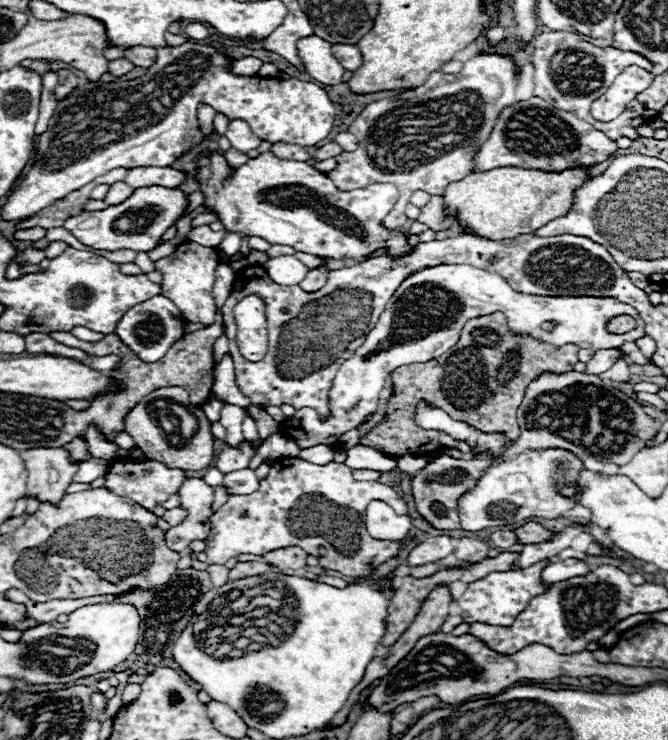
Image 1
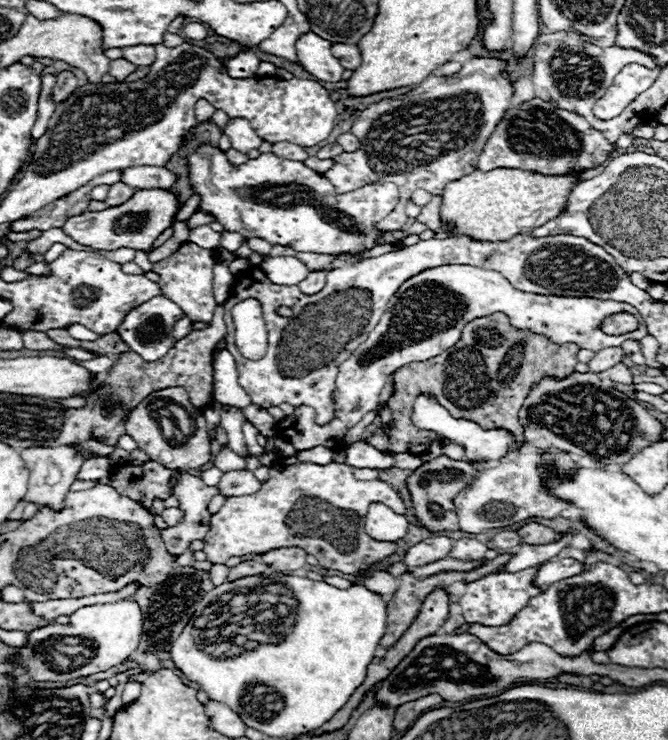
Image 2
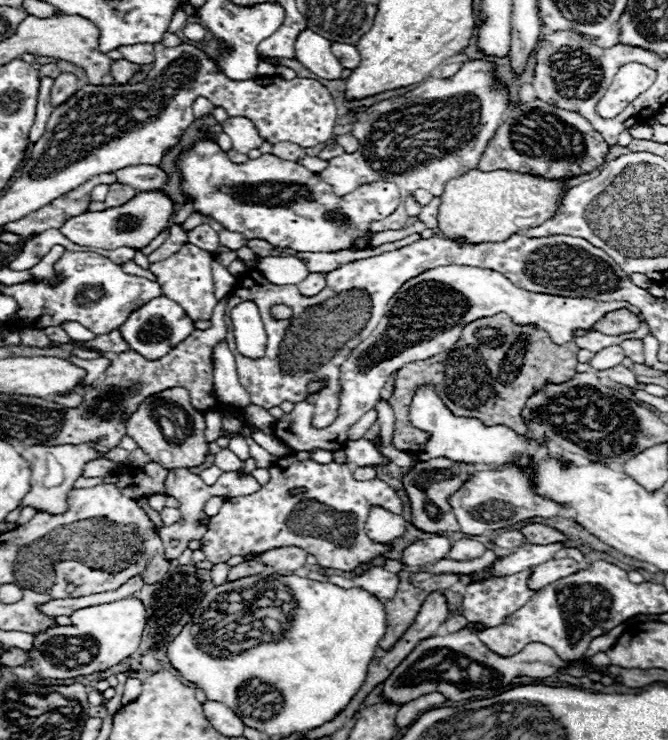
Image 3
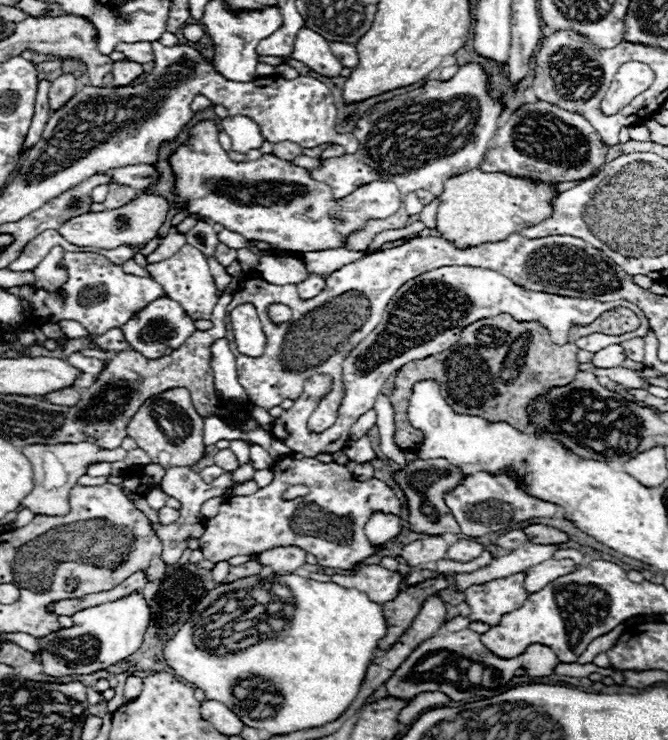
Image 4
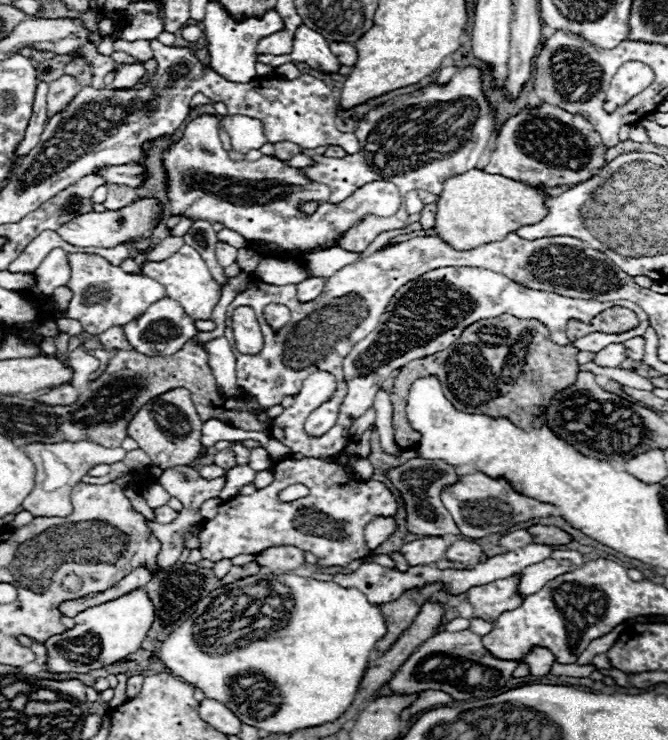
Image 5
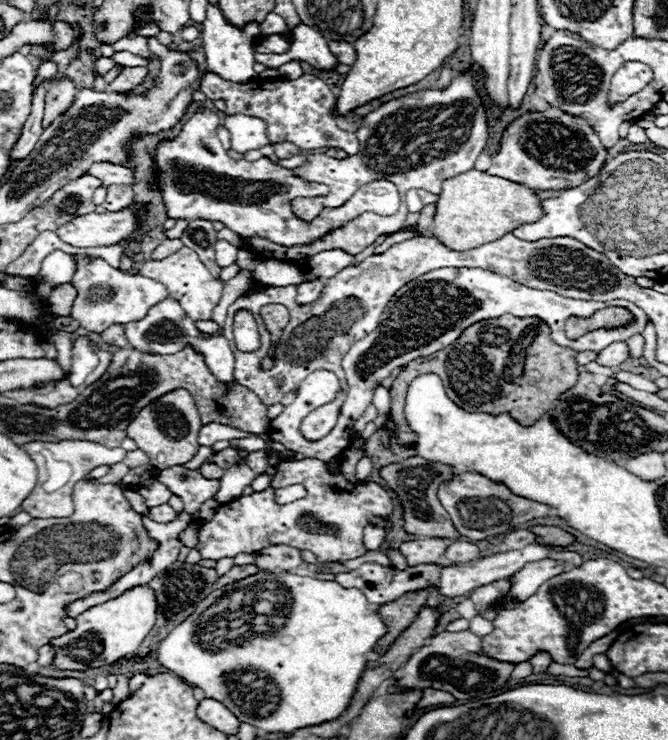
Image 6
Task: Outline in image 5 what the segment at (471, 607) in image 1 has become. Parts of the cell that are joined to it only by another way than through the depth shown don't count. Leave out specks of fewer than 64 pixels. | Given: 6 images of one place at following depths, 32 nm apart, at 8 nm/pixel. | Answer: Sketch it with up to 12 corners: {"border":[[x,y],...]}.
{"border":[[518,576],[470,588],[474,618],[492,622],[520,606]]}

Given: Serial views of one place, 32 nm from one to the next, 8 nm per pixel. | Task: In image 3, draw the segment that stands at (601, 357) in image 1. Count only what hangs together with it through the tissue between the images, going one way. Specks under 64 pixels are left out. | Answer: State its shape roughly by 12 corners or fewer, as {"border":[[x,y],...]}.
{"border":[[608,346],[590,360],[596,370],[622,364],[624,350]]}

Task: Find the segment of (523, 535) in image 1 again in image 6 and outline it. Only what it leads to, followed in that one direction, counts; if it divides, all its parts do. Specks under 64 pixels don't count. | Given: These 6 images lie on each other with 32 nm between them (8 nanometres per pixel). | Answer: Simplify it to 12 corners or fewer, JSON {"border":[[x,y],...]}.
{"border":[[534,526],[536,542],[544,546],[570,546],[570,532],[558,526]]}

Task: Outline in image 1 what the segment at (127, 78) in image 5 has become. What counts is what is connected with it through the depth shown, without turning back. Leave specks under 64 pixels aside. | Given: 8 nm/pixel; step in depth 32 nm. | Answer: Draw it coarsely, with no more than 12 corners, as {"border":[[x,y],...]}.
{"border":[[126,58],[112,60],[108,72],[116,78],[134,70]]}

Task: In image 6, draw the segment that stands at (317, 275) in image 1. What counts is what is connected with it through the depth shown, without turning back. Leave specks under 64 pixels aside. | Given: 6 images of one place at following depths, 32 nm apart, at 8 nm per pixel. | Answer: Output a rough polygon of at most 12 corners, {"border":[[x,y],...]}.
{"border":[[322,280],[298,284],[298,304],[310,304],[320,296]]}

